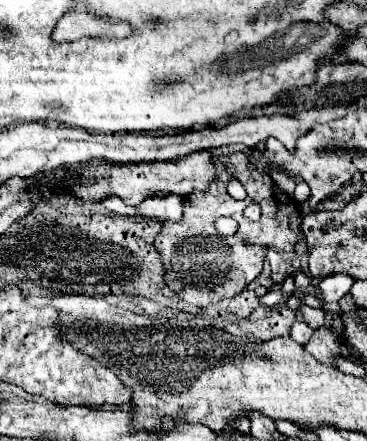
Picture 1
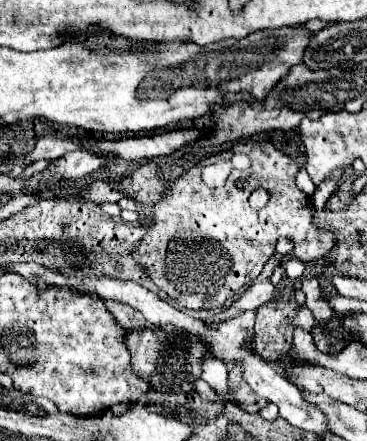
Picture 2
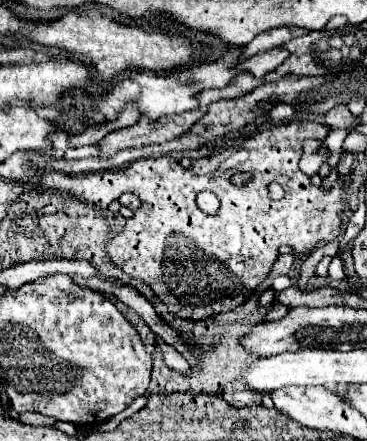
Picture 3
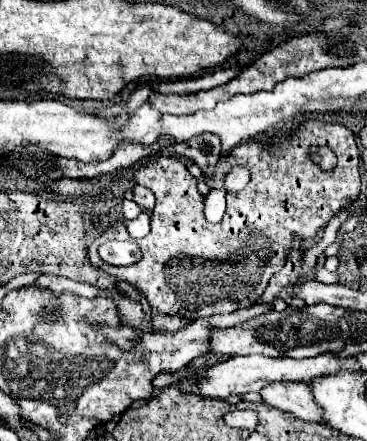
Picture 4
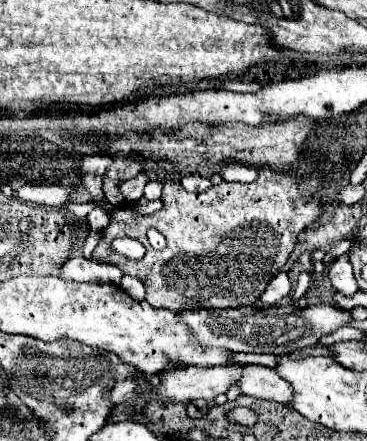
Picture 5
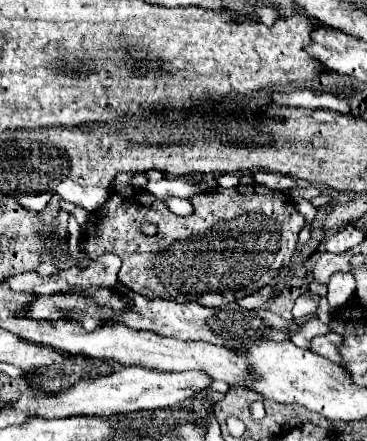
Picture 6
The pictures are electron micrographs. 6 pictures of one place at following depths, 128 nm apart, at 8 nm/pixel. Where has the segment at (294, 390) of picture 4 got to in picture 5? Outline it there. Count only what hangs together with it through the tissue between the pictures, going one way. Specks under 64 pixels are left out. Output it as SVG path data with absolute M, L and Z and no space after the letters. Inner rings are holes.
M248 366L244 368L244 376L240 378L238 388L252 398L260 400L272 400L280 404L292 404L294 390L292 386L276 374L276 370L264 368L264 366Z

